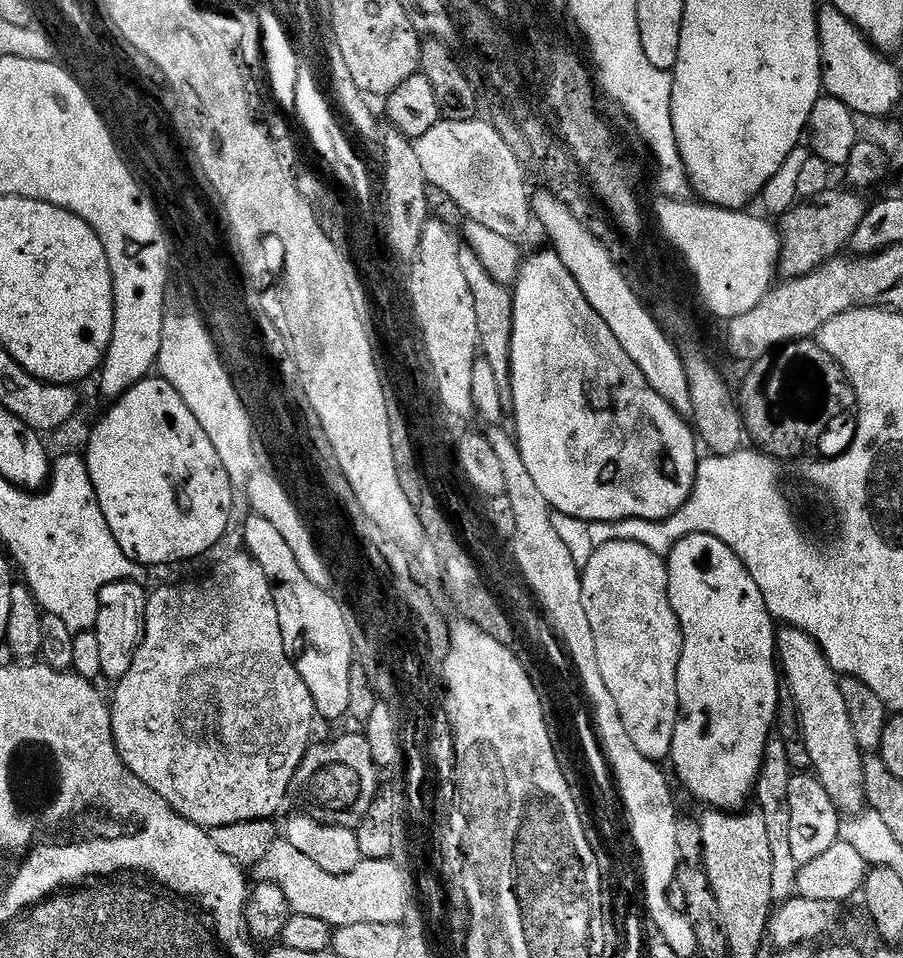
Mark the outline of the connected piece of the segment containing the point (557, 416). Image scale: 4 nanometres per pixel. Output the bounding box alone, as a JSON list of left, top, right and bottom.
[510,250,698,522]

